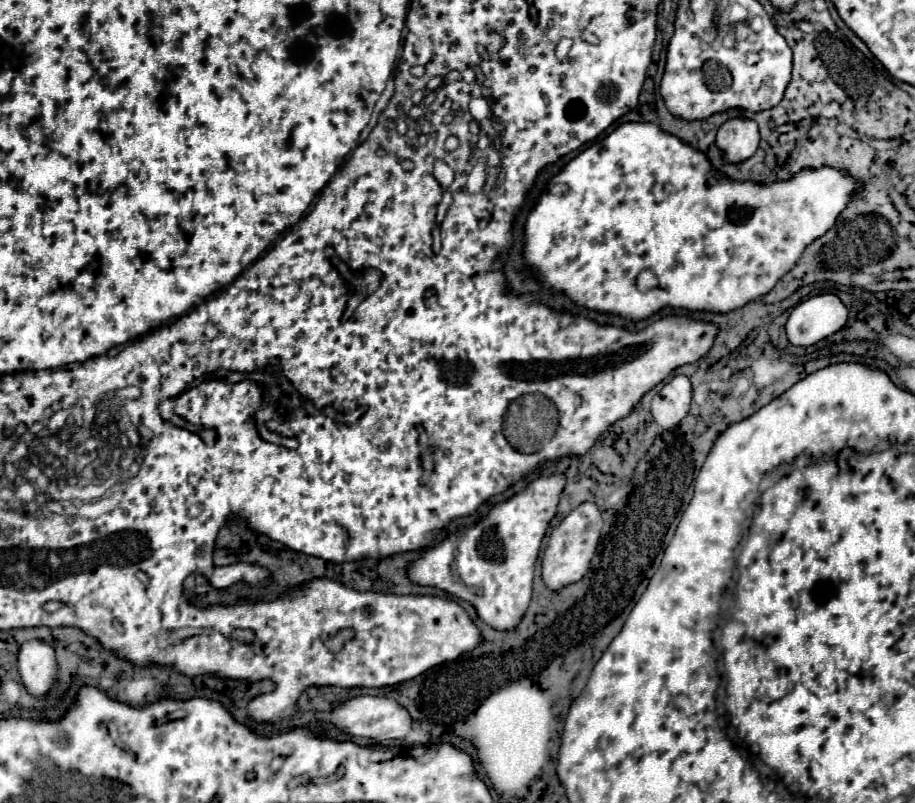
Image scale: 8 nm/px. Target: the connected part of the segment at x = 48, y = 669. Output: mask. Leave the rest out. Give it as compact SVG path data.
M30 639L18 645L18 673L26 691L34 697L46 697L58 685L56 651L42 639Z

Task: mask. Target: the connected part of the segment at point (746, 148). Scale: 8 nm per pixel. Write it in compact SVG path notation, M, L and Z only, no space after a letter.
M728 119L716 135L716 143L724 151L724 159L730 163L752 157L760 143L760 127L754 119Z

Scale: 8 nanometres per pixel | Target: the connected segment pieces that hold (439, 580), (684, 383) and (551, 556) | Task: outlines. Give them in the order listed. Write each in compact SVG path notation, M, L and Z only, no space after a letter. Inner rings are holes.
M564 473L538 475L536 479L528 481L528 485L518 495L512 495L510 499L496 503L474 527L470 527L466 531L464 537L442 539L436 545L428 547L424 551L424 555L420 555L416 561L406 563L404 569L406 569L408 579L416 585L436 587L436 589L446 591L462 601L468 601L476 609L478 619L484 621L486 625L490 625L492 629L510 631L510 629L518 627L518 623L522 621L522 617L528 609L530 597L532 597L532 579L534 579L540 543L548 529L550 519L556 513L564 485L566 485Z
M674 375L654 397L652 417L662 429L674 429L690 411L692 385L686 375Z
M582 503L552 531L542 554L541 576L550 591L560 591L566 585L580 581L590 569L592 557L602 539L602 515L594 503ZM560 541L560 543L556 543Z

